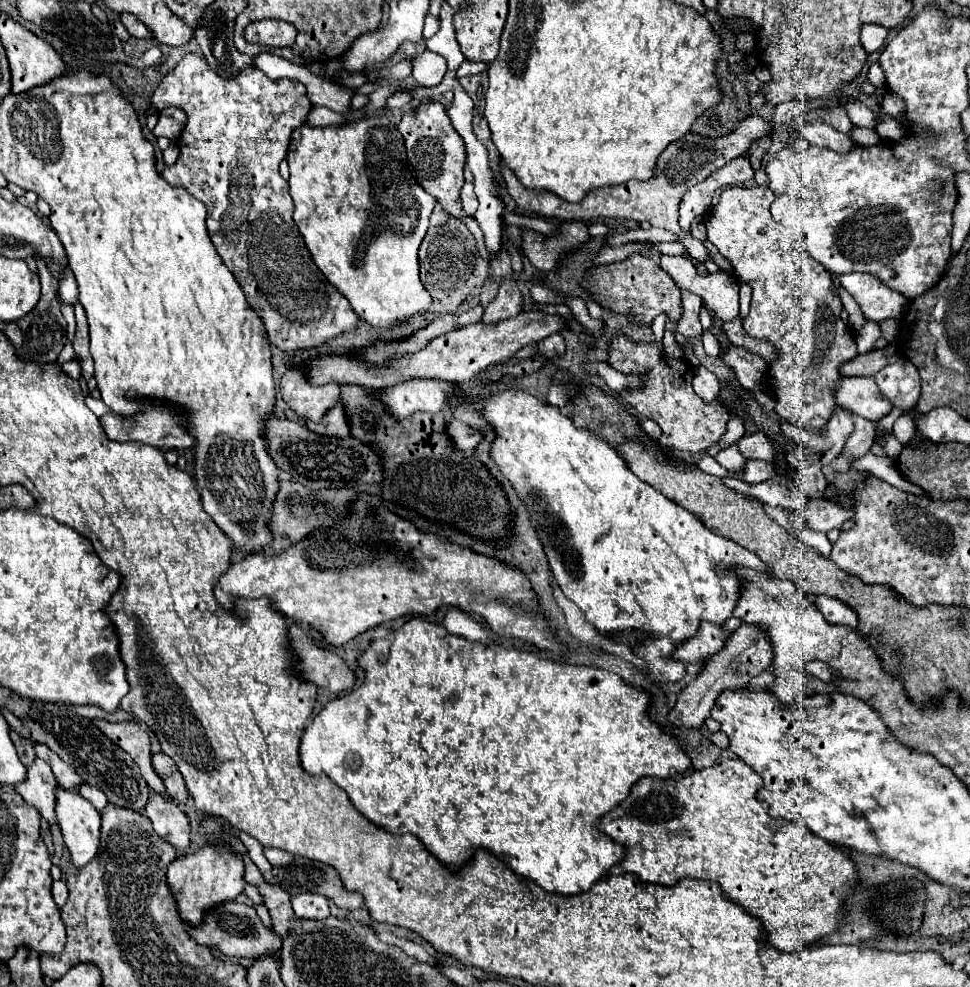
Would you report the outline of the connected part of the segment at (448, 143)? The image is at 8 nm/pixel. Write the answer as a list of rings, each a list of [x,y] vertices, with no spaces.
[[[429,101],[429,103],[421,103],[417,109],[403,113],[401,123],[397,125],[399,133],[405,139],[405,149],[407,149],[407,161],[409,161],[409,169],[413,173],[413,177],[429,191],[435,193],[437,201],[441,203],[441,207],[451,213],[453,217],[461,217],[461,221],[465,221],[465,225],[469,227],[469,231],[477,237],[477,249],[481,249],[481,255],[485,259],[491,259],[491,255],[487,253],[485,245],[483,245],[483,233],[477,225],[477,221],[469,215],[463,213],[461,205],[459,205],[459,191],[465,183],[463,179],[463,167],[465,167],[465,145],[461,135],[455,131],[455,127],[451,125],[451,119],[445,111],[445,105],[437,103],[437,101]]]

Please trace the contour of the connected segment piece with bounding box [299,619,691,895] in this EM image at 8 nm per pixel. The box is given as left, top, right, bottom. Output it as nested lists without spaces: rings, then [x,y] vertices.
[[[409,619],[403,627],[395,629],[393,641],[391,637],[373,639],[357,661],[365,671],[361,687],[337,699],[331,699],[317,713],[311,725],[307,725],[299,745],[301,767],[309,775],[317,775],[317,771],[323,771],[333,783],[347,791],[353,805],[375,825],[391,833],[417,835],[425,843],[425,847],[433,855],[437,855],[437,859],[443,861],[449,869],[459,869],[461,865],[465,865],[463,861],[469,861],[469,855],[473,855],[477,847],[485,847],[493,851],[493,855],[509,863],[513,871],[531,879],[549,893],[583,893],[585,889],[589,889],[589,885],[597,883],[611,865],[617,865],[623,857],[623,847],[615,845],[609,837],[597,831],[599,817],[609,813],[609,809],[613,809],[613,805],[617,805],[621,797],[627,797],[629,789],[637,779],[669,779],[671,769],[681,773],[691,763],[681,745],[671,735],[663,733],[659,725],[647,717],[649,695],[641,689],[625,685],[615,673],[597,667],[565,665],[549,659],[539,659],[537,655],[519,649],[505,649],[497,643],[467,641],[459,635],[451,635],[445,627],[429,623],[425,619]]]

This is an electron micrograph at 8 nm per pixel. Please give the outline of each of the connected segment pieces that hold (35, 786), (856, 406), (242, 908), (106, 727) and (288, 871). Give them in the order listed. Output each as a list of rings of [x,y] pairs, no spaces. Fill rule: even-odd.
[[[35,759],[35,763],[29,765],[27,781],[17,785],[17,793],[21,793],[21,797],[29,805],[33,805],[41,813],[41,817],[47,819],[49,825],[57,825],[55,791],[57,791],[57,779],[41,759]]]
[[[843,377],[837,385],[835,399],[839,407],[851,409],[855,415],[877,423],[891,409],[893,403],[881,397],[875,377]]]
[[[235,901],[217,905],[217,909],[211,909],[209,917],[205,917],[205,925],[201,925],[201,929],[189,929],[189,935],[199,945],[219,949],[227,957],[245,957],[245,959],[253,961],[263,955],[269,955],[275,961],[279,961],[281,937],[273,931],[273,927],[263,925],[263,921],[257,917],[253,907],[247,907],[247,905],[241,905]]]
[[[93,719],[93,725],[97,725],[97,729],[101,729],[105,737],[109,737],[115,745],[119,745],[123,751],[127,751],[137,761],[143,779],[149,783],[149,787],[155,793],[169,799],[161,777],[153,771],[153,765],[151,765],[151,755],[153,755],[151,753],[151,739],[141,729],[139,723],[135,723],[135,721],[109,723],[109,721],[101,721],[101,719]]]
[[[295,857],[291,863],[279,867],[275,879],[289,895],[315,891],[331,899],[337,907],[363,907],[363,897],[359,893],[345,893],[335,869],[329,869],[329,865],[323,865],[319,861],[309,861],[307,857]]]

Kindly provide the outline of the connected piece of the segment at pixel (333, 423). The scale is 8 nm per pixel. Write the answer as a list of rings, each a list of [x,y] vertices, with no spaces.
[[[337,403],[319,423],[309,421],[307,427],[317,435],[327,435],[327,437],[347,437],[349,435],[349,427],[347,427],[341,403]]]

